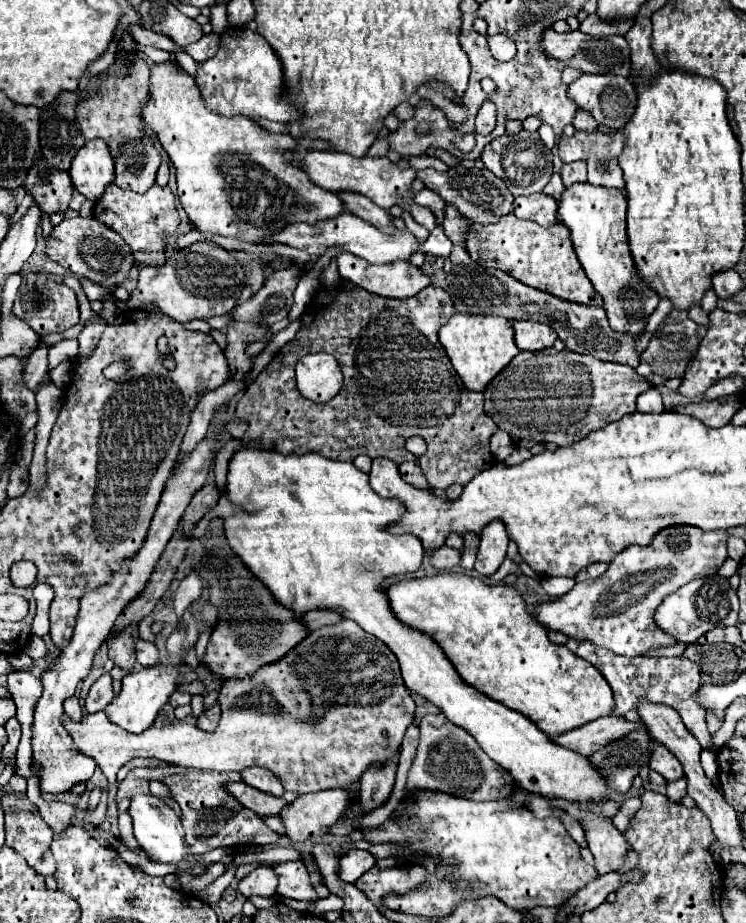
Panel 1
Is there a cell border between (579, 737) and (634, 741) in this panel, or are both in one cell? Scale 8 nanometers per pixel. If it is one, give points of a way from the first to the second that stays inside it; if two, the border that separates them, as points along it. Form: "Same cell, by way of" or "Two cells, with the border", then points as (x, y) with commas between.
Two cells, with the border (588, 757), (597, 752), (603, 744), (623, 738), (623, 736), (636, 729), (636, 724), (630, 723), (625, 717)

